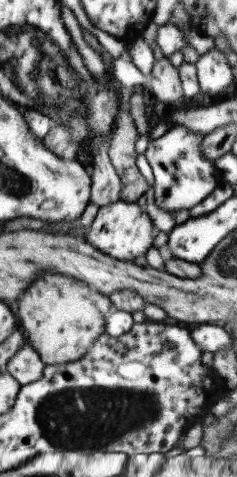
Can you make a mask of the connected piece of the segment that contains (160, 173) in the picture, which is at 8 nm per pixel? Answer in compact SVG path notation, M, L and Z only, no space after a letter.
M173 124L161 137L148 142L142 155L153 174L154 209L161 208L170 215L175 215L175 210L179 208L191 209L220 184L219 173L213 168L213 163L200 155L199 142L202 137L191 134L181 125Z

